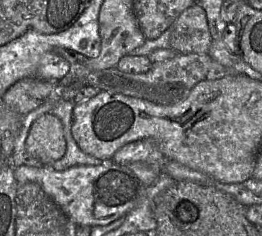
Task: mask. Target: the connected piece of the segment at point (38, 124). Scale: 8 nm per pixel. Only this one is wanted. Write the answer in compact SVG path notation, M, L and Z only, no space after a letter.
M51 113L38 117L29 128L25 147L28 154L44 165L62 158L66 141L60 119Z

